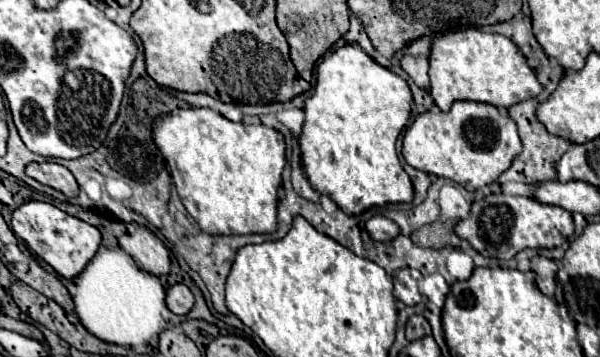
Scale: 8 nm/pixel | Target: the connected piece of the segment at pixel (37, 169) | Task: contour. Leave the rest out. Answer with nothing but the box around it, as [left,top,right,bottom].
[26,162,78,198]

